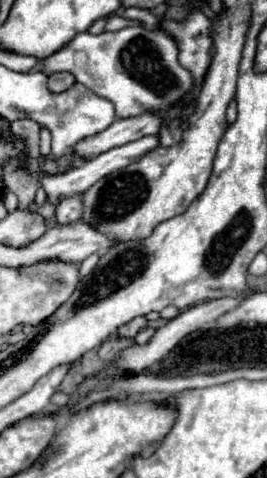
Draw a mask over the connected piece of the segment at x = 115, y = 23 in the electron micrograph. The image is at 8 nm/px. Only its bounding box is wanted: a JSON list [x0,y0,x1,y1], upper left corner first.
[105,16,141,32]

